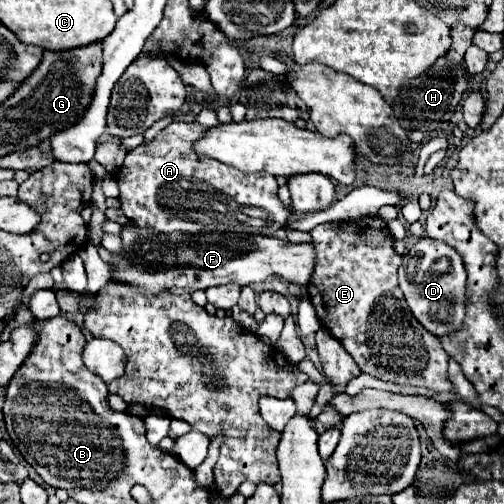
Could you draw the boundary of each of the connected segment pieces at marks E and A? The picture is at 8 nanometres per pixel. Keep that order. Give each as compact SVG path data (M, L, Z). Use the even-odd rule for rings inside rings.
M364 218L356 222L320 224L310 230L310 234L316 248L316 274L308 284L312 304L318 312L322 326L328 328L344 344L360 370L394 384L426 386L430 390L452 390L452 382L448 380L446 372L446 350L442 348L440 340L428 330L424 330L424 326L412 316L398 288L396 272L402 264L402 256L394 252L394 238L388 234L386 224L380 218Z
M174 122L160 130L148 144L140 144L130 150L124 164L116 172L120 186L122 212L140 228L152 228L160 234L184 232L184 234L208 234L208 232L242 232L242 234L264 234L272 236L280 226L286 224L290 210L282 208L278 200L278 184L272 174L244 174L232 166L226 166L208 156L198 156L192 150L192 142L198 134L204 134L206 126L198 122Z

